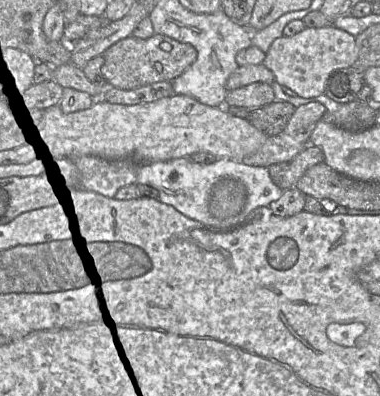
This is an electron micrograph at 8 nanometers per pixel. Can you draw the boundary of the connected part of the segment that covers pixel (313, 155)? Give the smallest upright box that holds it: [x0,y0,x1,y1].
[268,143,324,190]

